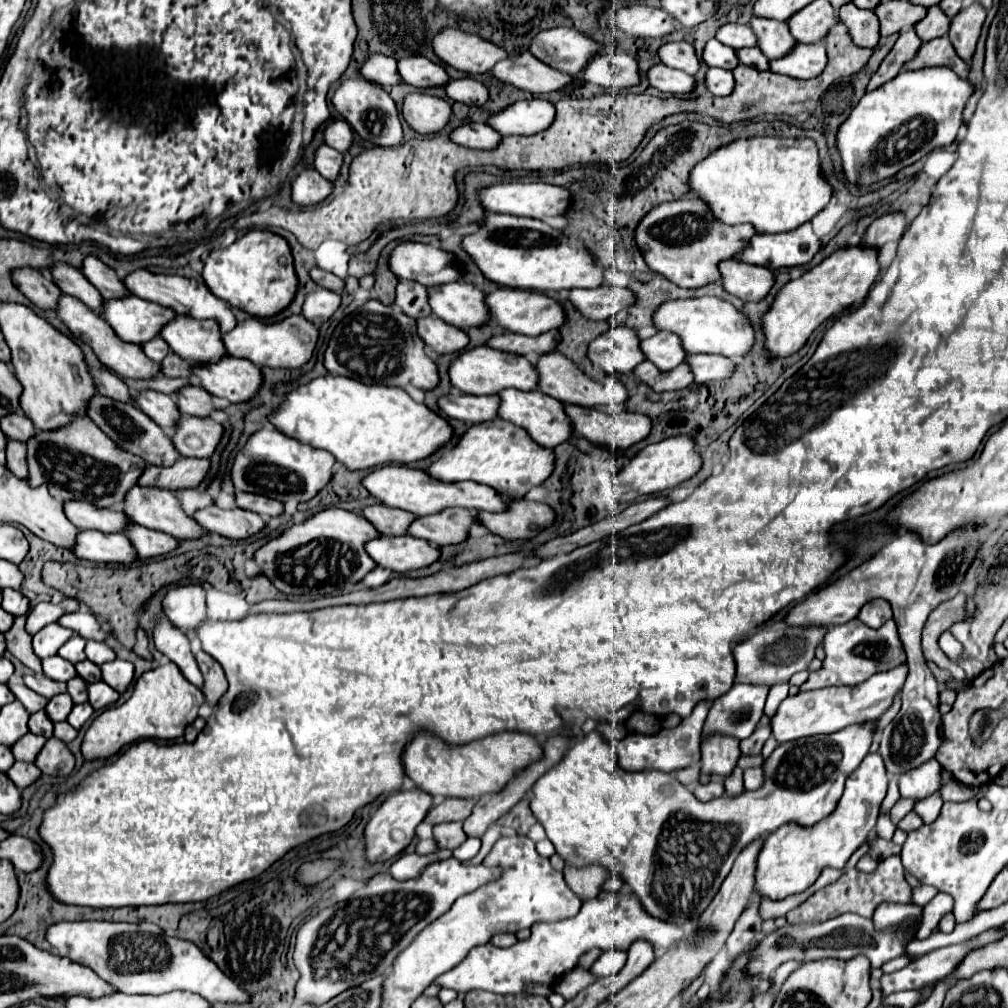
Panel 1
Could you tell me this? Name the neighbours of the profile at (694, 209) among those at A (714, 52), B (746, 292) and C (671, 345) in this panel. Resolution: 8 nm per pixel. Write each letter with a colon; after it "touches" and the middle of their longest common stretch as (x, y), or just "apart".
A: apart
B: touches (717, 266)
C: apart

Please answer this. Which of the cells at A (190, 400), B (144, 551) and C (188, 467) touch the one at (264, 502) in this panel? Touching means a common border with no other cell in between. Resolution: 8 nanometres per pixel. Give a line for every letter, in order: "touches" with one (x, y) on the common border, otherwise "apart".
A: apart
B: apart
C: apart

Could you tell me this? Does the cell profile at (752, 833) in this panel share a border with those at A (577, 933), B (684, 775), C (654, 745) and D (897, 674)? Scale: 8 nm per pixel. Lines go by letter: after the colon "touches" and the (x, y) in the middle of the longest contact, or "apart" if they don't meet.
A: touches (647, 912)
B: touches (679, 780)
C: touches (637, 770)
D: touches (828, 733)

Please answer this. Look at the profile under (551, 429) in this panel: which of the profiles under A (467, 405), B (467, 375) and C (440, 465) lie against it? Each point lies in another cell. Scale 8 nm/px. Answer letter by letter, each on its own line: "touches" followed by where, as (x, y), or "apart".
A: touches (498, 406)
B: touches (515, 388)
C: touches (525, 431)

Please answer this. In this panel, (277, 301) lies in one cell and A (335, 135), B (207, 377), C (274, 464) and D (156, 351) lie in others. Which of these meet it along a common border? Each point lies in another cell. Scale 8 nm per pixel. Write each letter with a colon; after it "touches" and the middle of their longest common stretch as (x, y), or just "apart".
A: apart
B: apart
C: apart
D: apart

